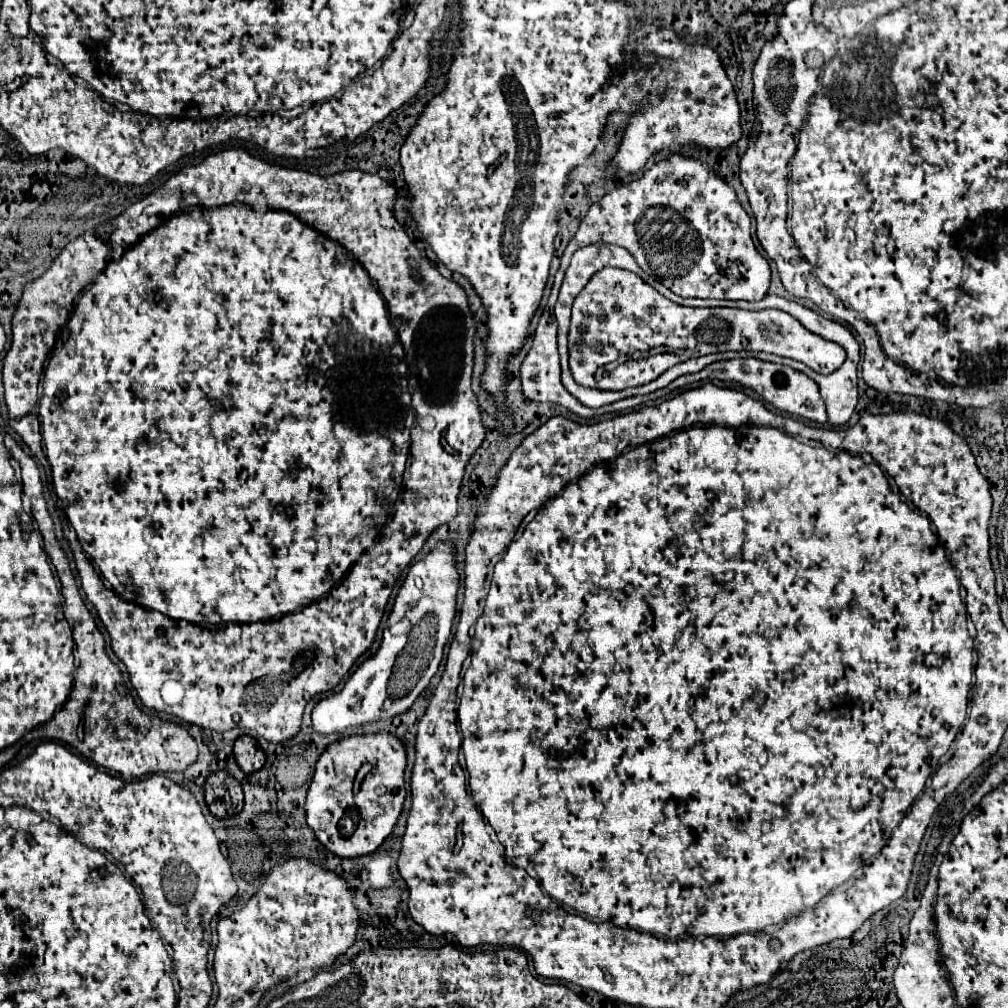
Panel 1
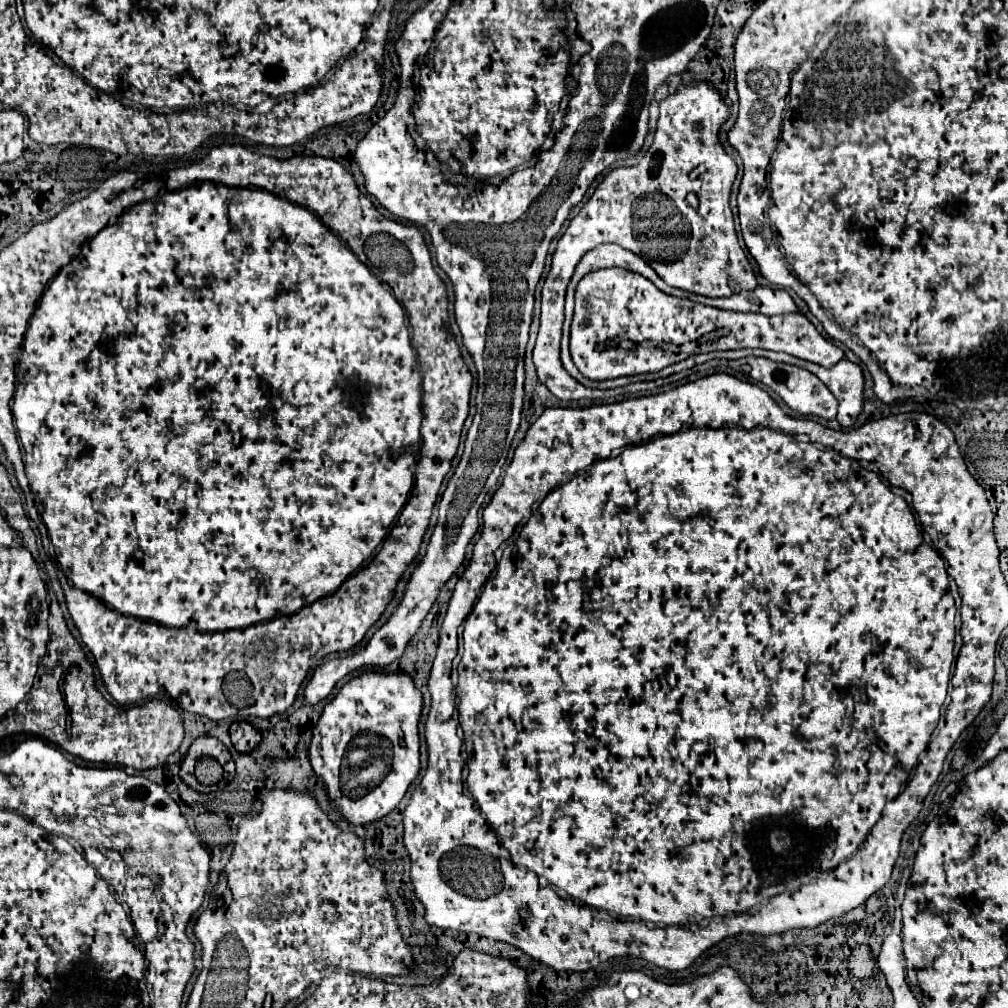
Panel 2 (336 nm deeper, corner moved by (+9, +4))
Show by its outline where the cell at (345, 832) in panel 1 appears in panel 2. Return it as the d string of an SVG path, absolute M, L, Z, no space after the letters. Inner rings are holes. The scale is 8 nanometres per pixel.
M362 672L360 676L350 678L324 706L324 712L312 732L308 756L316 776L322 778L328 788L332 804L346 816L350 824L364 826L368 822L376 822L392 812L404 798L410 782L420 772L420 714L422 692L414 686L414 678L406 672ZM364 730L370 730L378 736L378 764L368 762L368 766L364 766L366 774L352 778L352 790L344 790L340 782L342 758L350 740Z

